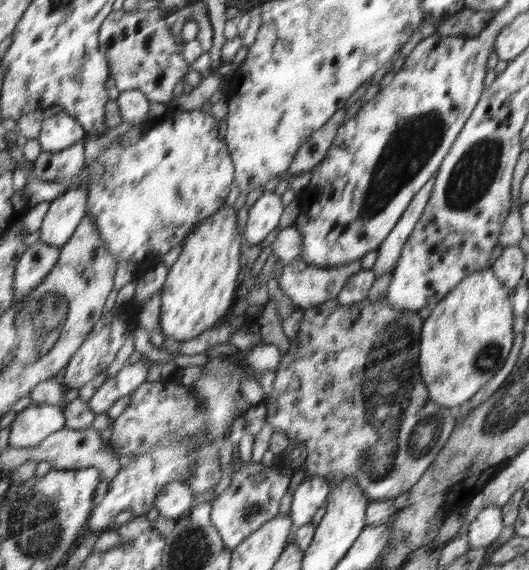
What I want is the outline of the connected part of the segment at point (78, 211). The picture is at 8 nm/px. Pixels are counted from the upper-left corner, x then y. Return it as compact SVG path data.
M77 187L67 189L49 202L49 209L39 228L39 240L44 244L63 247L80 221L87 215L88 191Z

